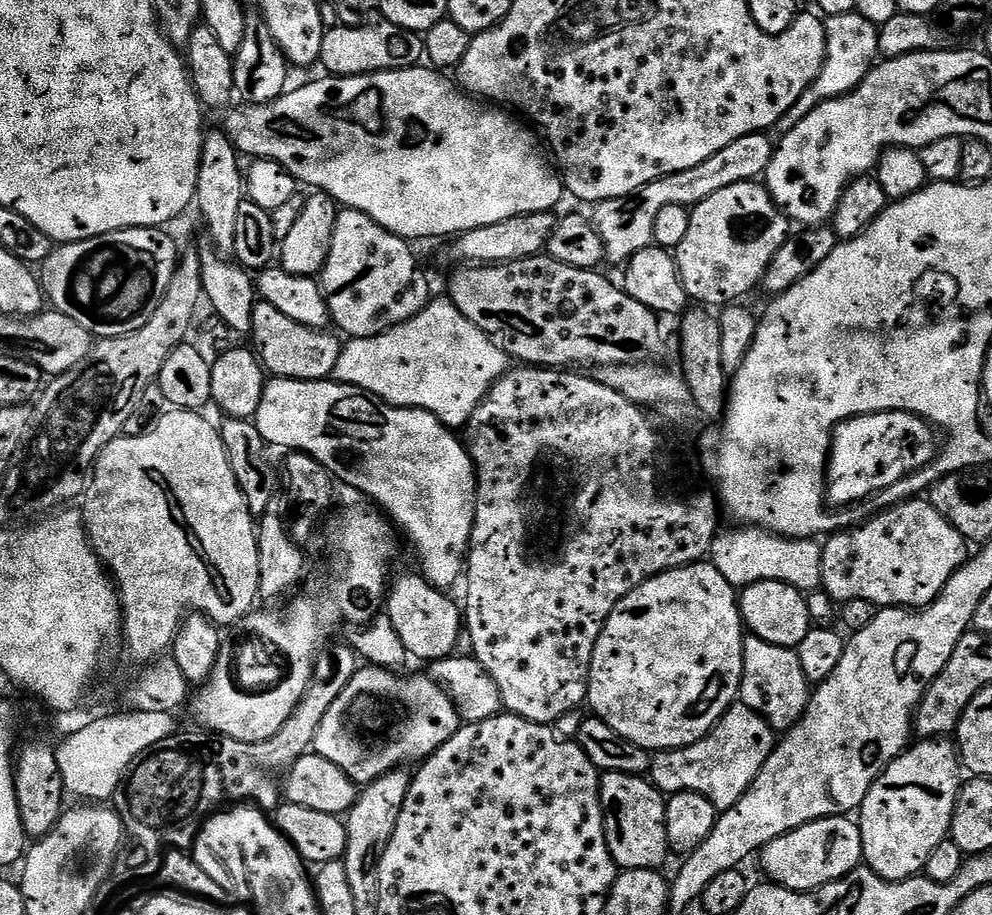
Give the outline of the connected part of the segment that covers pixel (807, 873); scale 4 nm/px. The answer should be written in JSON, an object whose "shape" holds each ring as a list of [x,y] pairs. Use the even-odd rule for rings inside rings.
{"shape":[[[828,816],[824,820],[812,820],[765,844],[758,856],[768,875],[765,877],[771,883],[795,892],[815,892],[823,884],[834,882],[861,867],[863,858],[859,823],[848,816]]]}

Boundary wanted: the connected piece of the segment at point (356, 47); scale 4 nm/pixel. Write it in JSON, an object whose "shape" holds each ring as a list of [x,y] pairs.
{"shape":[[[381,19],[380,24],[364,24],[361,28],[332,28],[329,27],[324,33],[324,41],[322,42],[322,54],[319,63],[324,64],[324,72],[334,76],[364,76],[367,72],[389,72],[390,70],[398,70],[399,68],[415,68],[425,59],[424,42],[421,33],[411,32],[402,26],[394,26],[389,20]]]}

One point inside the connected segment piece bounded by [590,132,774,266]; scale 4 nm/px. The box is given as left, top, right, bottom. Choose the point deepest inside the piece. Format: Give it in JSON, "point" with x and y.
{"point":[626,225]}

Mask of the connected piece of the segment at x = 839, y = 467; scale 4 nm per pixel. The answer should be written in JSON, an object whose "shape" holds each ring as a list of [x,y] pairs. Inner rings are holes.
{"shape":[[[875,412],[869,416],[851,416],[832,432],[832,447],[828,449],[826,465],[826,500],[833,509],[847,508],[895,484],[907,481],[919,473],[937,455],[938,444],[932,441],[933,429],[928,421],[909,412]]]}

